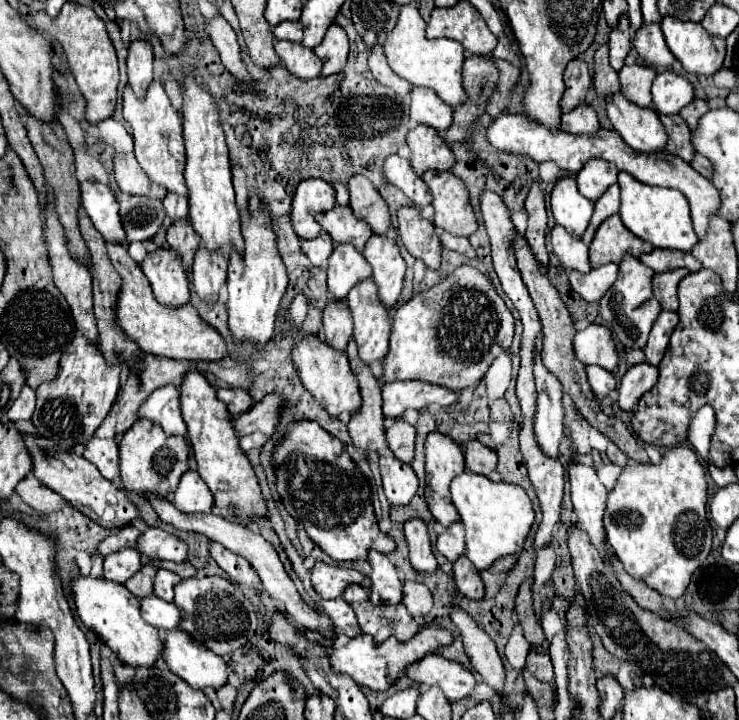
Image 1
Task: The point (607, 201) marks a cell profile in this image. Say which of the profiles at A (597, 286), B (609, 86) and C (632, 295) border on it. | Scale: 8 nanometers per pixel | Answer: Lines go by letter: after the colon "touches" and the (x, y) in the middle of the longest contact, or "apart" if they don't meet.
A: apart
B: apart
C: apart

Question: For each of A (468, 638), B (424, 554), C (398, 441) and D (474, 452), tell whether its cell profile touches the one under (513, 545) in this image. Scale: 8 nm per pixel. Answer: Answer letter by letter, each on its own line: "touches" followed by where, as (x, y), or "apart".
A: apart
B: apart
C: apart
D: touches (475, 472)

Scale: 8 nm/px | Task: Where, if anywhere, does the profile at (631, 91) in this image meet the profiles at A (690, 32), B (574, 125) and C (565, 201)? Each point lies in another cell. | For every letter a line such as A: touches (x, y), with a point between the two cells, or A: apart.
A: apart
B: apart
C: apart

